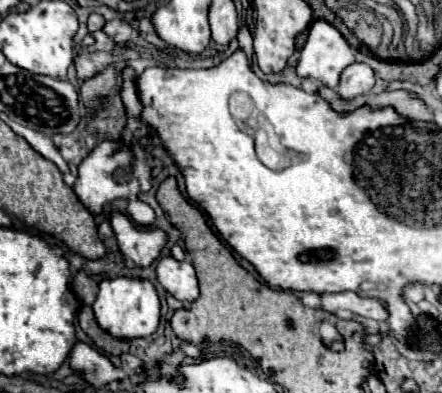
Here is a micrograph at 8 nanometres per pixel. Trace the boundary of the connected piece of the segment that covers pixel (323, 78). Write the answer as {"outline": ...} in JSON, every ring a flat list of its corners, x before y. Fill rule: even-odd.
{"outline":[[315,22,309,28,309,38,297,62,299,78,313,78,329,88,335,88,341,72,355,62,355,50,345,42,337,28,329,22]]}

